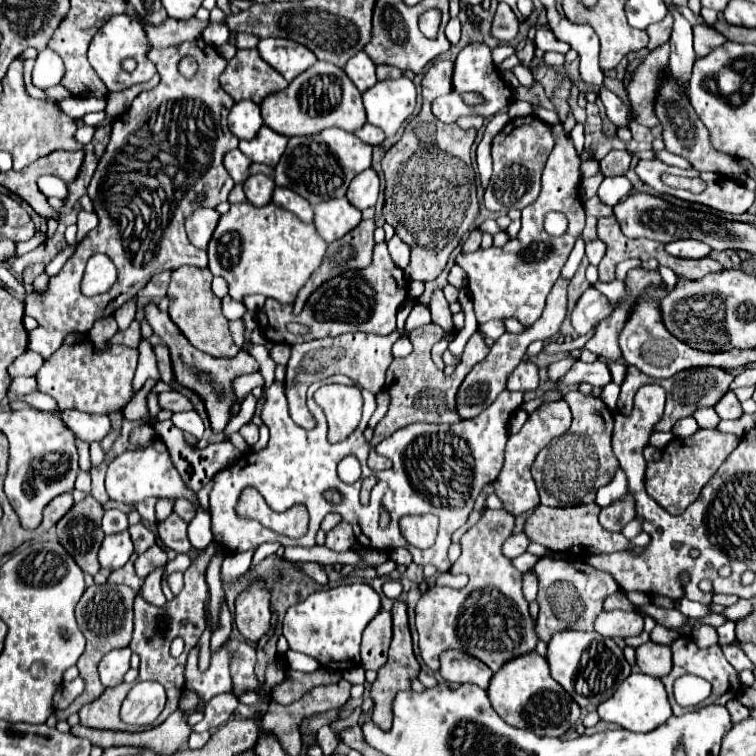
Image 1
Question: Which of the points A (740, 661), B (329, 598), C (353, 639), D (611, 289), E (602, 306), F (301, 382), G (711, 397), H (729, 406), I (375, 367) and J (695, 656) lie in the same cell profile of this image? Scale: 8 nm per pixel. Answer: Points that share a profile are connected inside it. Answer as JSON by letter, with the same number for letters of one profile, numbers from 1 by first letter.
{"A":1,"B":2,"C":2,"D":3,"E":4,"F":5,"G":6,"H":7,"I":5,"J":8}

